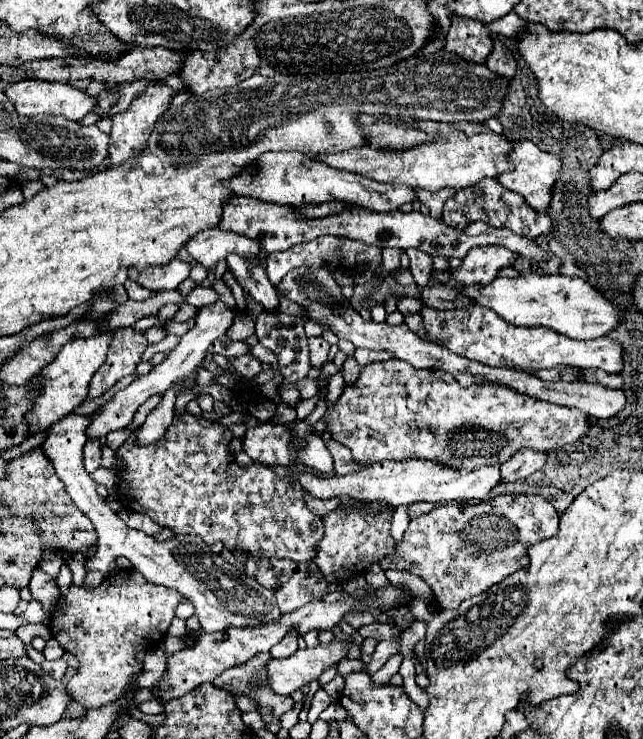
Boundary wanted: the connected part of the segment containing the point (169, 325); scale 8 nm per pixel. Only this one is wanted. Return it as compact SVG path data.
M193 319L185 321L185 323L177 323L177 321L165 321L163 323L167 335L175 335L175 337L183 337L191 327L193 327Z

